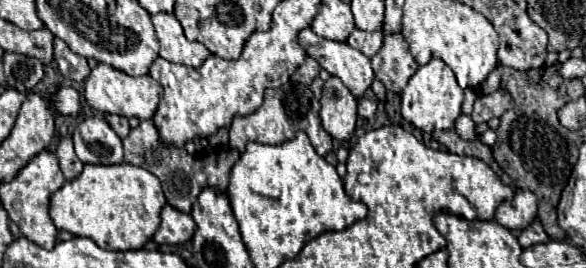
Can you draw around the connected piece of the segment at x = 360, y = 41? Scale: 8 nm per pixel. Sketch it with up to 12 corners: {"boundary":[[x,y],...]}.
{"boundary":[[354,30],[348,44],[372,58],[382,46],[382,32]]}

